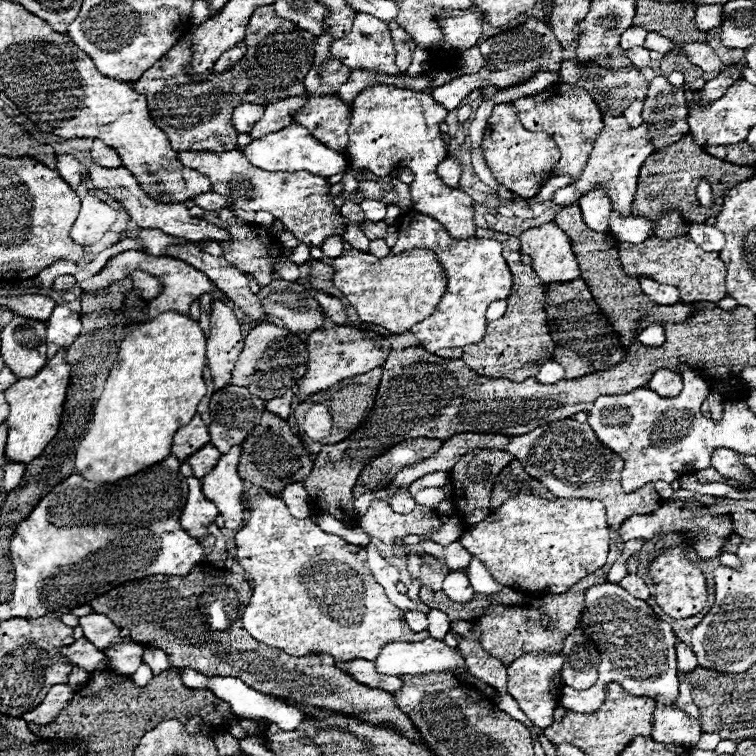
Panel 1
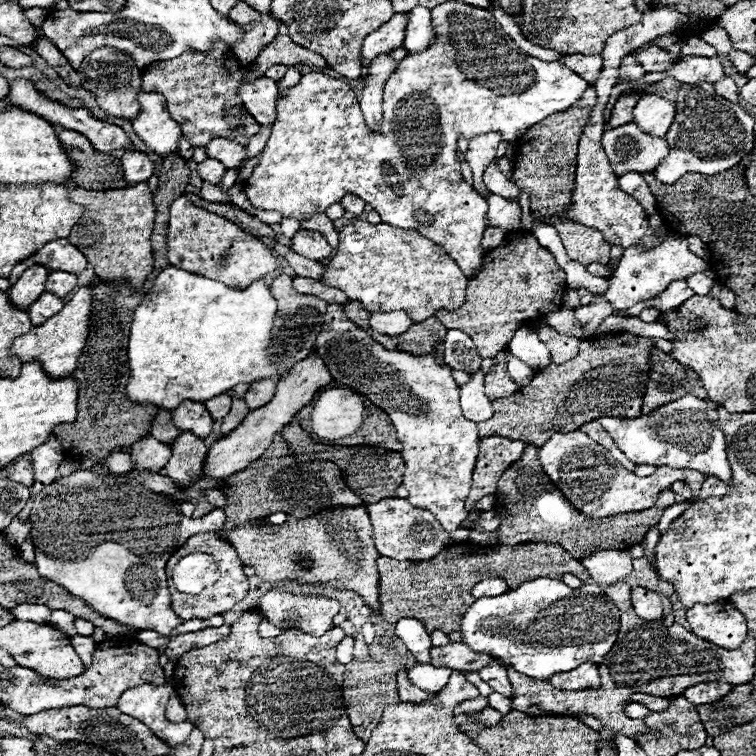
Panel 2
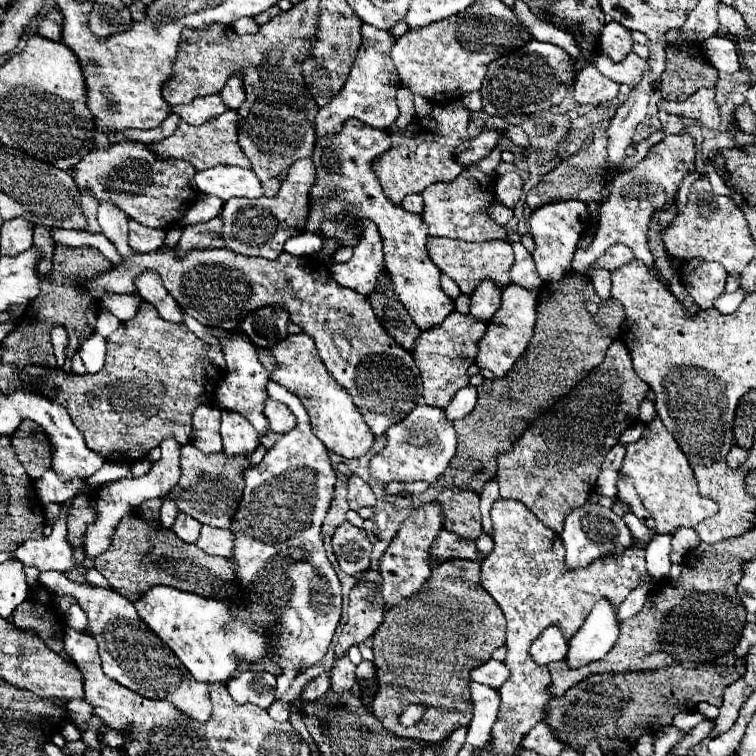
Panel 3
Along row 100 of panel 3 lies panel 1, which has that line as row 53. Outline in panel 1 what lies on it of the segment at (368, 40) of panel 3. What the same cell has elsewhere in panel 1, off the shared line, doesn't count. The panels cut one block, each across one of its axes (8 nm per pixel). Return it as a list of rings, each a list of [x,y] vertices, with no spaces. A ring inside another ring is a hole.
[[[358,12],[354,16],[352,32],[346,38],[332,42],[330,54],[332,54],[332,58],[338,58],[342,64],[346,64],[352,70],[360,68],[360,70],[378,70],[378,72],[386,72],[386,74],[402,74],[396,66],[396,50],[394,50],[392,38],[390,38],[388,22],[382,22],[370,14]]]

